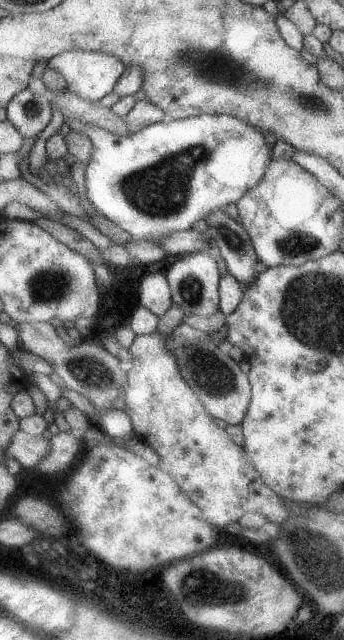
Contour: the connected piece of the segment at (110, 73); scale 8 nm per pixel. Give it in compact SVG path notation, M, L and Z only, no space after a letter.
M75 49L49 61L49 68L65 74L71 92L93 102L113 91L126 67L117 57L99 51Z

